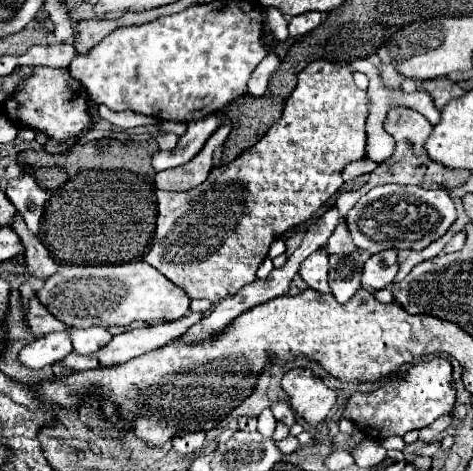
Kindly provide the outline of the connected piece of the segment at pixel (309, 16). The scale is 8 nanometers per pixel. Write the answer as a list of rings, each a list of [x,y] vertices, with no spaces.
[[[301,13],[301,15],[293,17],[289,21],[289,35],[295,37],[295,35],[309,33],[311,29],[319,27],[325,21],[325,17],[327,17],[327,13]]]

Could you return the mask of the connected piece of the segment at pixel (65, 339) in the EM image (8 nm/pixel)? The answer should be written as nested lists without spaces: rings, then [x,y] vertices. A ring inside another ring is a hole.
[[[63,331],[63,333],[39,337],[37,341],[25,345],[19,351],[17,361],[29,369],[41,371],[45,365],[53,365],[55,361],[63,359],[71,351],[73,351],[73,347],[69,343],[69,335],[67,335],[67,331]]]

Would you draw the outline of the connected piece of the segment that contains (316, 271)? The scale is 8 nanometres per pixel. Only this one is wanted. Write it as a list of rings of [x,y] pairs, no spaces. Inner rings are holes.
[[[317,249],[313,255],[309,255],[299,269],[299,275],[303,277],[303,281],[321,293],[329,293],[329,285],[327,285],[327,269],[329,269],[329,253],[325,249]]]

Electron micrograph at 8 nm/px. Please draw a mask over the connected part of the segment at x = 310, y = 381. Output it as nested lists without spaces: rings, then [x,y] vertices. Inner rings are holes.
[[[295,367],[287,371],[281,379],[281,387],[287,393],[291,409],[313,429],[327,417],[337,401],[337,393],[311,369]]]

